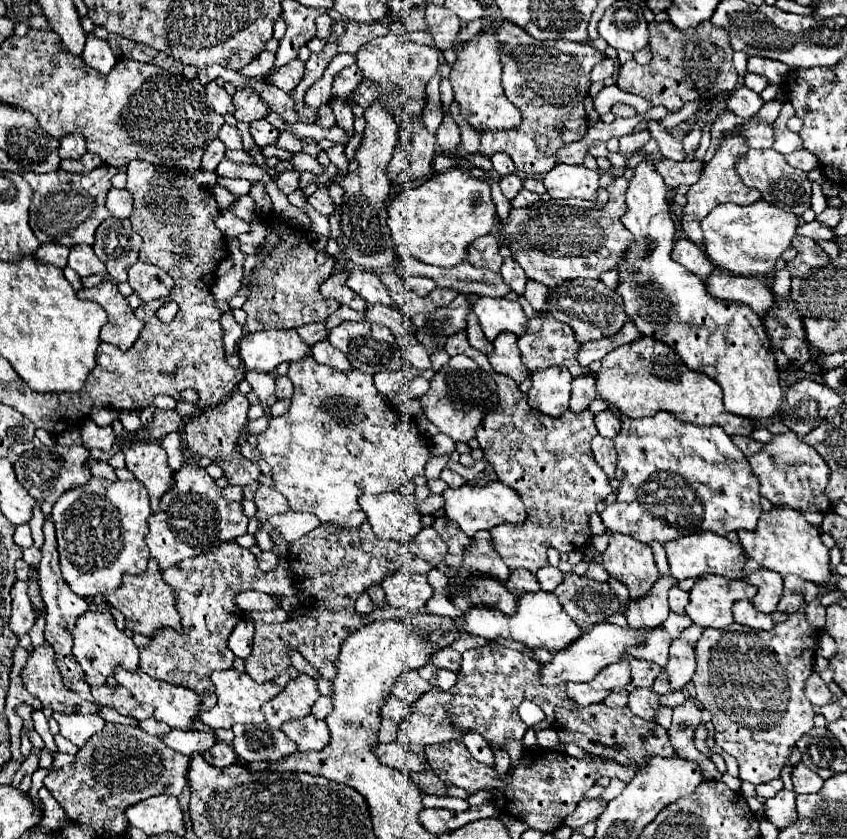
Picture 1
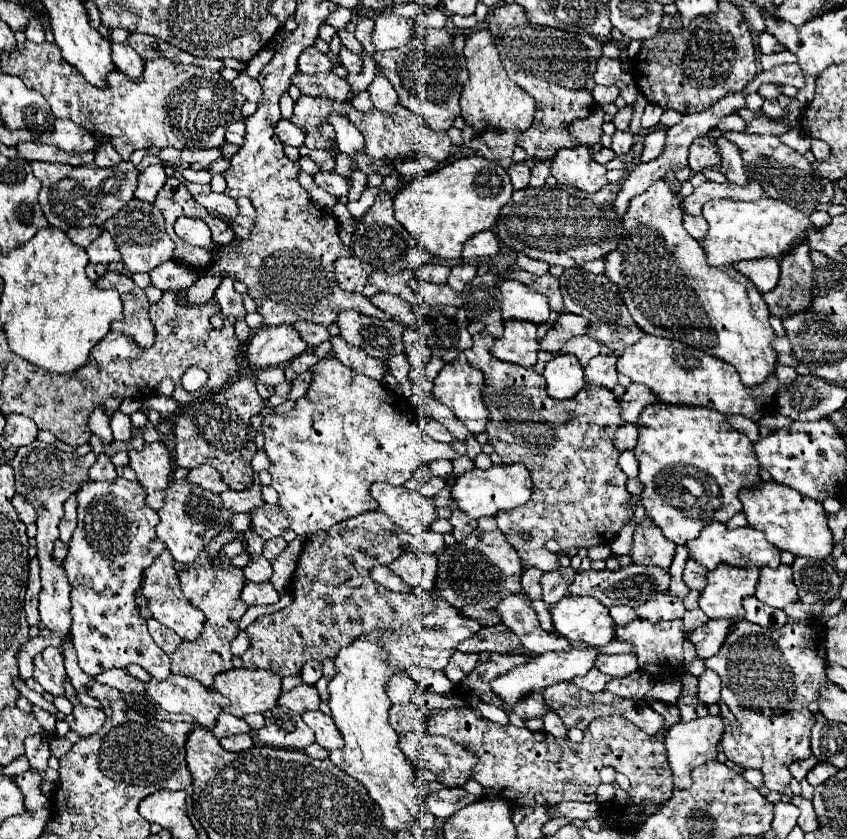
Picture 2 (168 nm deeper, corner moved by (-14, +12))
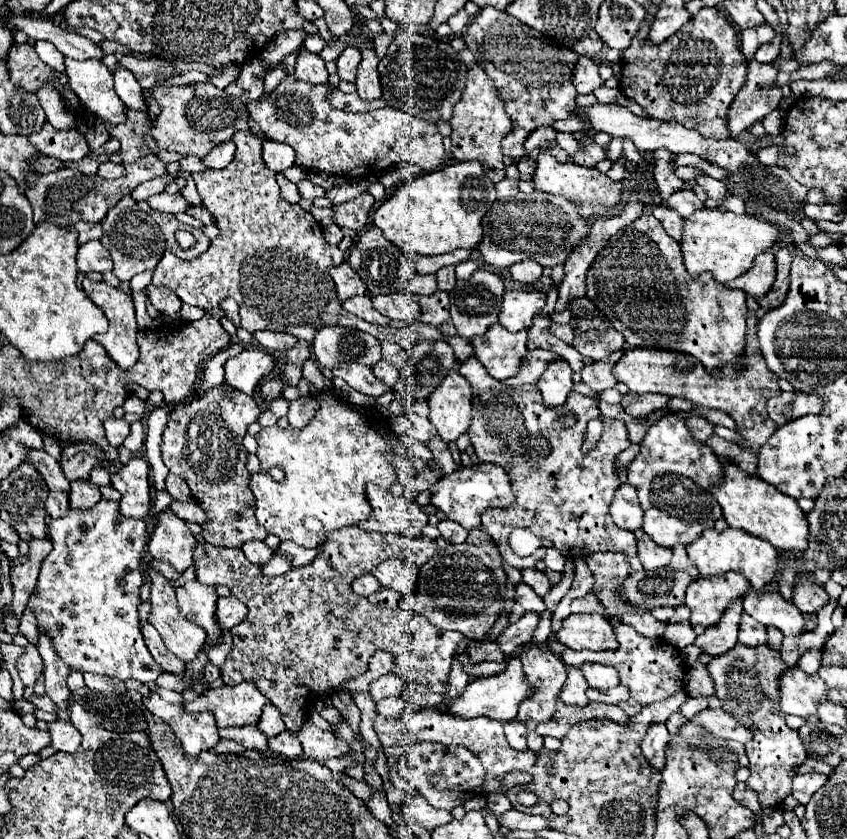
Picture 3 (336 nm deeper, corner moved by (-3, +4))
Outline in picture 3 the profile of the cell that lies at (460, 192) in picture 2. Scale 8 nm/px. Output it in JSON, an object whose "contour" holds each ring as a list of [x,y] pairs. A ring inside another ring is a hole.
{"contour":[[[455,162],[447,164],[437,172],[423,174],[419,178],[413,178],[411,182],[403,184],[393,192],[391,198],[387,198],[375,212],[373,212],[373,224],[383,232],[383,236],[399,246],[401,250],[417,252],[423,256],[435,256],[453,252],[457,248],[473,250],[479,246],[483,238],[483,226],[481,220],[489,206],[495,202],[495,184],[483,174],[483,168],[479,162]]]}

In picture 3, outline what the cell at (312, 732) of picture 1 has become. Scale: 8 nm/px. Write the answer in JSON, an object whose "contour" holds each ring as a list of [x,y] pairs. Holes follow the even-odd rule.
{"contour":[[[309,720],[305,722],[305,726],[301,728],[301,732],[297,734],[303,746],[305,756],[317,760],[317,762],[325,762],[329,758],[337,758],[349,752],[349,748],[345,746],[345,742],[341,742],[341,738],[337,738],[337,734],[333,732],[325,732],[321,728],[317,728],[315,724],[311,724]]]}

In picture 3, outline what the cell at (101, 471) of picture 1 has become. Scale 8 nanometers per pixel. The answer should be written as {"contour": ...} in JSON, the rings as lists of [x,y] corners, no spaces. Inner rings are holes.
{"contour":[[[77,480],[71,484],[71,490],[69,490],[71,508],[89,508],[99,500],[101,500],[99,488],[89,480]]]}

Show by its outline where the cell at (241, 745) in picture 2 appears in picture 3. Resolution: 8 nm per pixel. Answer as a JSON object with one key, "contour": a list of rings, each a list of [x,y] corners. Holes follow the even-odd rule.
{"contour":[[[219,740],[219,744],[213,748],[215,754],[241,754],[245,748],[233,740]]]}

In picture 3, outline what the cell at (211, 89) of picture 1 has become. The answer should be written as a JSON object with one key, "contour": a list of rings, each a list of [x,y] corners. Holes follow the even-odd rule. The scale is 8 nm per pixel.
{"contour":[[[251,60],[243,64],[239,78],[233,84],[229,84],[225,92],[229,96],[239,98],[241,102],[257,100],[263,96],[263,84],[265,84],[265,70],[259,64],[259,60]]]}

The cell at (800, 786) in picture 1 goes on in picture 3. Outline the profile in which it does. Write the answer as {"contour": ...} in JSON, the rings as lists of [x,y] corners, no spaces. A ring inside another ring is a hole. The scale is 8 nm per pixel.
{"contour":[[[797,774],[793,778],[793,796],[801,802],[807,804],[811,796],[827,782],[825,774]]]}

